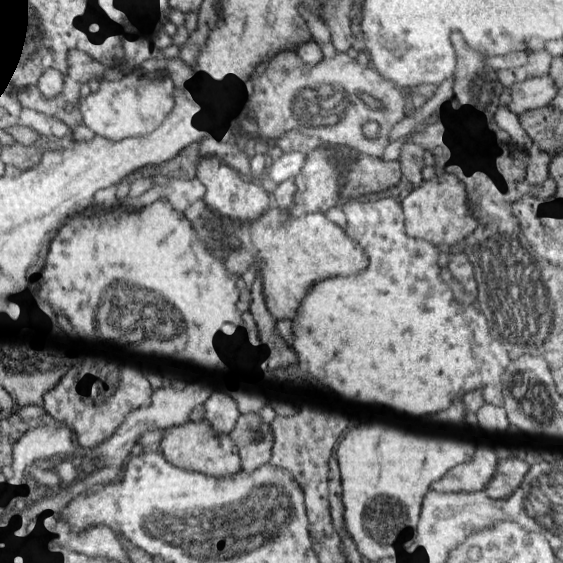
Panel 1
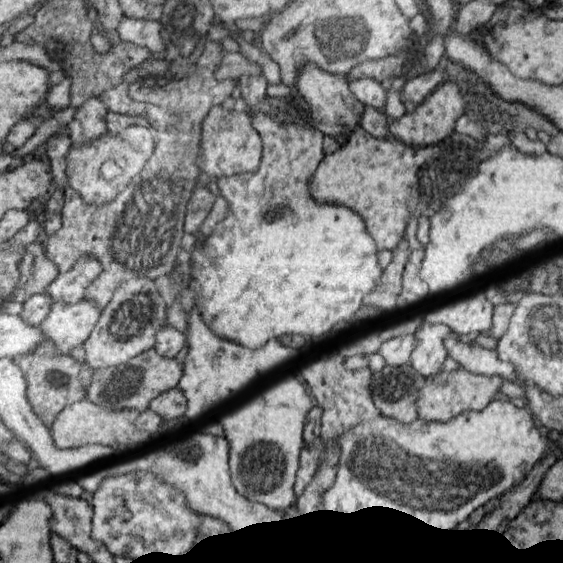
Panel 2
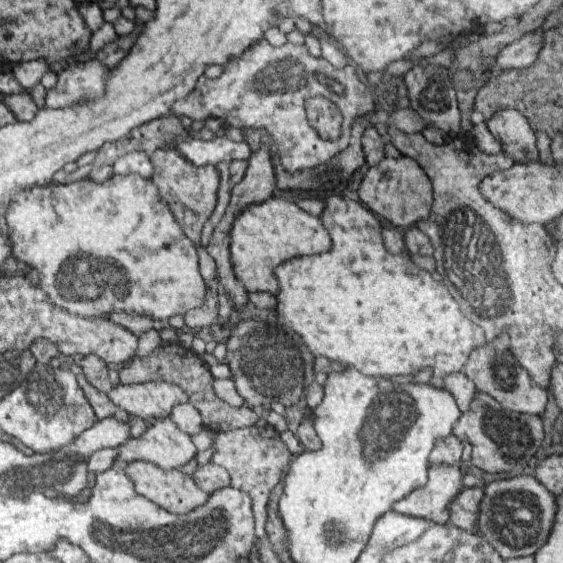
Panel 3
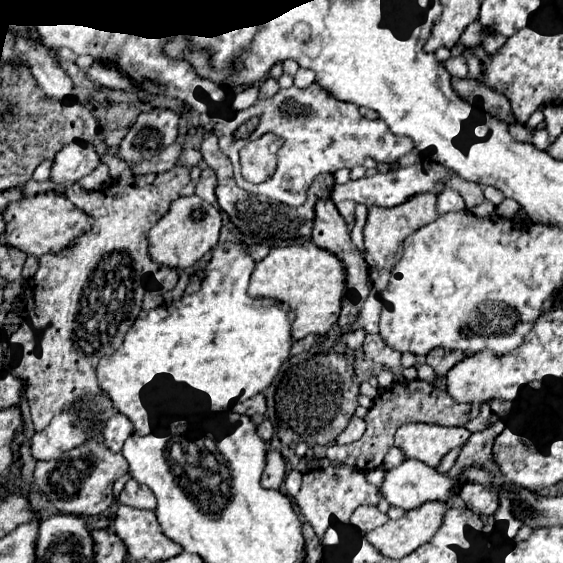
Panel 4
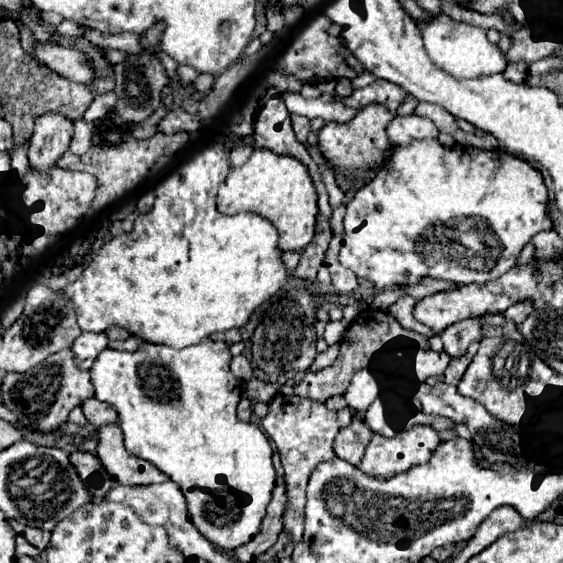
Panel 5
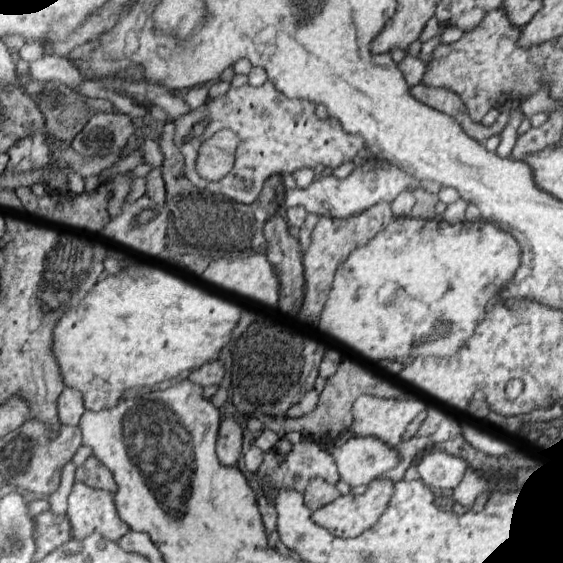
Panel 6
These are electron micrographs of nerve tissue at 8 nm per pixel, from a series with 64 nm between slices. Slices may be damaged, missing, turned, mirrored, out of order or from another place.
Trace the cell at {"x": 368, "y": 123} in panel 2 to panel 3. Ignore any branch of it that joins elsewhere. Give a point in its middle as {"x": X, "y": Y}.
{"x": 237, "y": 168}

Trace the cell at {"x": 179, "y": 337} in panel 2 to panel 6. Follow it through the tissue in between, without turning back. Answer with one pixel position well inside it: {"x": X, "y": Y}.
{"x": 70, "y": 405}

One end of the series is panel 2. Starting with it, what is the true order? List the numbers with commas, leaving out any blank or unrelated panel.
2, 1, 5, 3, 4, 6

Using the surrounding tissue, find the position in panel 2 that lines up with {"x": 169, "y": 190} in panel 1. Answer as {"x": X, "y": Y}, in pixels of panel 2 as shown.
{"x": 493, "y": 130}

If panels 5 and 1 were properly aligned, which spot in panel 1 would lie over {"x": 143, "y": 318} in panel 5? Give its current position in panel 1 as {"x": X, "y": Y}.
{"x": 447, "y": 391}

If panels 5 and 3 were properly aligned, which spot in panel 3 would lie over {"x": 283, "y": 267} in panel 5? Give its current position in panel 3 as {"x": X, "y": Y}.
{"x": 262, "y": 302}

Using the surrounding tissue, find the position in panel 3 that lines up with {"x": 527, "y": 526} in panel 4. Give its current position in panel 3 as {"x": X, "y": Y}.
{"x": 55, "y": 488}

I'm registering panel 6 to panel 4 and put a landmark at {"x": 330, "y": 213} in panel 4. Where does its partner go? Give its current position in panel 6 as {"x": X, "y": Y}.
{"x": 280, "y": 216}

